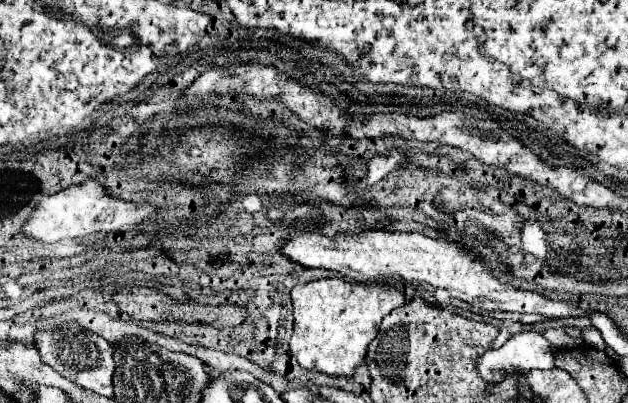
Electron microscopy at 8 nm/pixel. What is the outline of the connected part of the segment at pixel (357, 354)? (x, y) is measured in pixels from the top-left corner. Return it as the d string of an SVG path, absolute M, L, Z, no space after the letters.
M325 277L291 289L293 299L293 337L291 353L303 369L317 369L331 377L351 377L355 367L365 361L367 345L375 339L381 319L405 303L399 287L375 287Z

